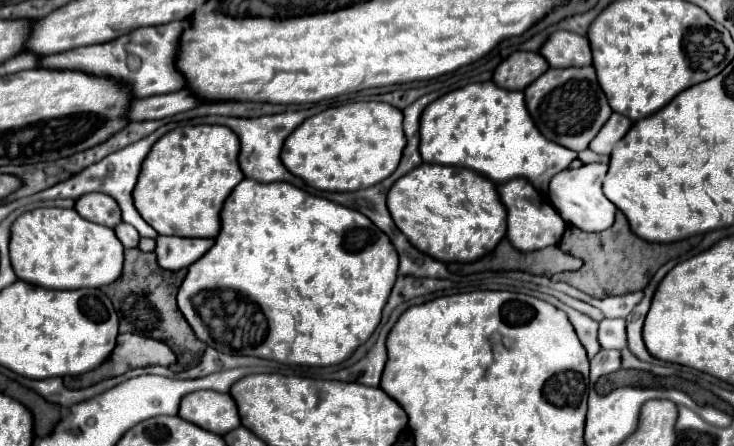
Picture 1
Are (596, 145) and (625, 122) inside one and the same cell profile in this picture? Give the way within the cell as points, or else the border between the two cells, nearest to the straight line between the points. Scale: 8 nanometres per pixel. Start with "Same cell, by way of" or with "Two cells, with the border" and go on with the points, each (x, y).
Same cell, by way of (614, 135)

